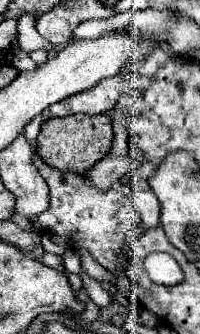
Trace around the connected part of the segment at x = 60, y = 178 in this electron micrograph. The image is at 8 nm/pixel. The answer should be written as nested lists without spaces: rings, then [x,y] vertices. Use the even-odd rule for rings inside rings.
[[[35,154],[35,166],[37,170],[41,170],[51,190],[51,206],[47,212],[37,216],[35,226],[45,234],[71,234],[77,240],[77,244],[87,248],[103,268],[115,270],[119,260],[117,256],[123,248],[127,232],[133,230],[135,224],[139,222],[139,216],[135,212],[135,202],[133,202],[133,182],[119,180],[117,184],[113,184],[111,190],[103,192],[89,186],[83,174],[61,172],[57,168],[51,168],[37,154]]]

